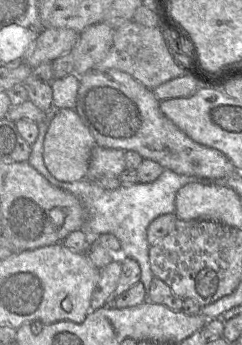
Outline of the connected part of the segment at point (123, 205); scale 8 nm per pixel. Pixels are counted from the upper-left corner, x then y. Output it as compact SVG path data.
M46 120L38 123L39 133L35 142L31 145L31 154L28 163L43 175L52 185L70 192L80 199L85 212L86 220L82 228L88 236L99 236L101 234L113 234L121 244L122 257L130 257L136 260L140 266L140 282L143 284L146 299L150 284L154 277L149 262L149 243L147 241L147 228L158 216L172 214L175 212L175 198L178 190L184 185L197 182L204 185L213 185L214 180L195 176L179 175L169 169L151 183L136 183L129 186L120 185L114 190L106 190L96 182L82 179L75 182L63 182L56 179L46 168L43 160L44 137L48 128Z

